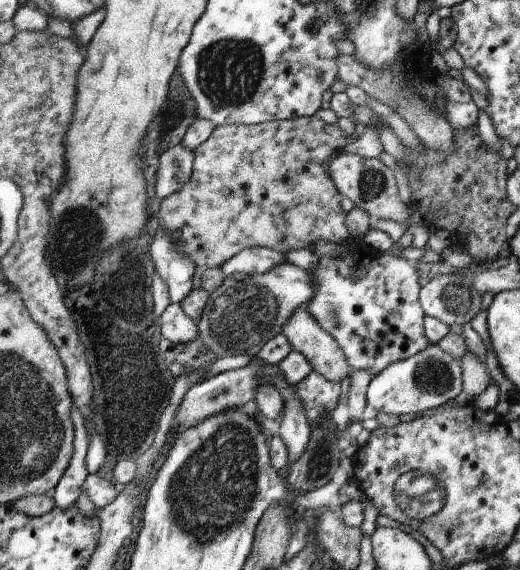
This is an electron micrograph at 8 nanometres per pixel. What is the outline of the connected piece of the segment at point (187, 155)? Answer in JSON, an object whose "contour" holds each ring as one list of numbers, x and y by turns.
{"contour":[[181,143,163,152,159,156,154,196,163,200,179,190,191,178,193,159,193,151]]}

